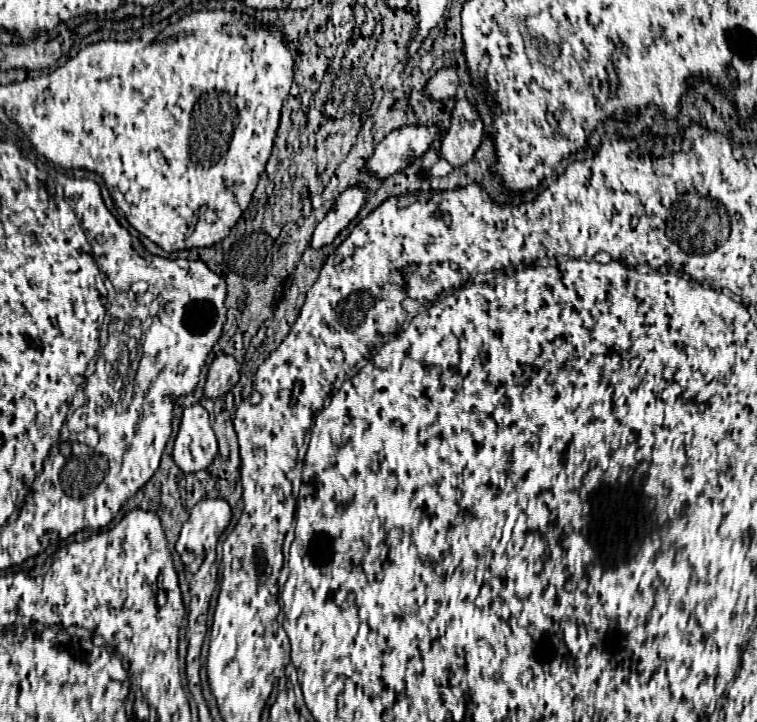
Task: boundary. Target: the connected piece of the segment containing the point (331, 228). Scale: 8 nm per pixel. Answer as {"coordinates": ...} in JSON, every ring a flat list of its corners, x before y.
{"coordinates":[[351,187,351,189,343,191,337,197,331,211,325,215,325,219,315,227,313,237,311,237,311,247,321,249,325,245,333,243,333,239,357,217,365,199,367,197,361,187]]}

